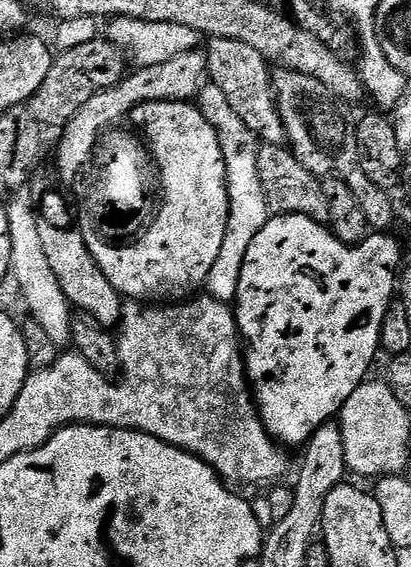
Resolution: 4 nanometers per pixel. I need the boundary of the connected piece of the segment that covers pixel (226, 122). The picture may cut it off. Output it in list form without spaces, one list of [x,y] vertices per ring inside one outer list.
[[[209,83],[196,99],[199,109],[211,126],[217,129],[219,143],[222,147],[224,162],[228,173],[229,215],[226,239],[222,251],[211,268],[205,281],[207,294],[220,302],[231,304],[236,301],[237,285],[240,283],[240,271],[248,254],[253,239],[262,231],[264,224],[270,220],[269,202],[260,181],[252,181],[249,135],[243,135],[240,125],[243,123],[226,99],[226,93],[216,84]]]

